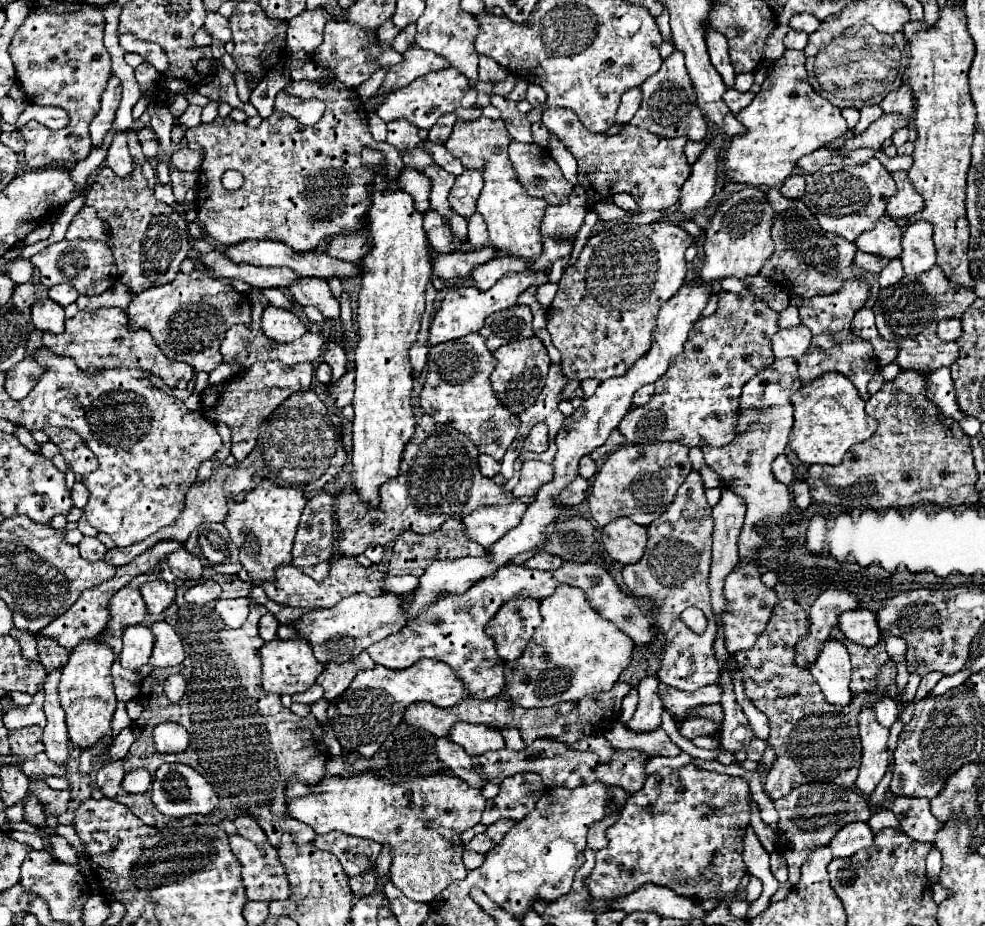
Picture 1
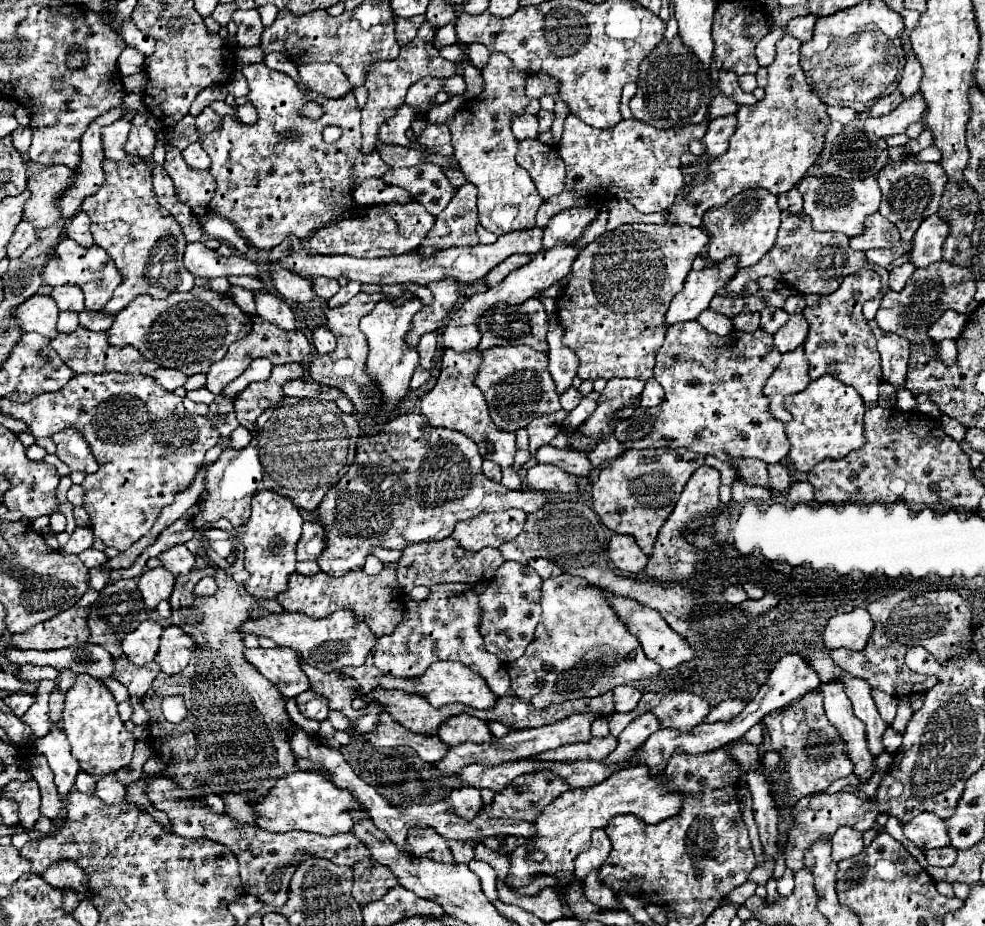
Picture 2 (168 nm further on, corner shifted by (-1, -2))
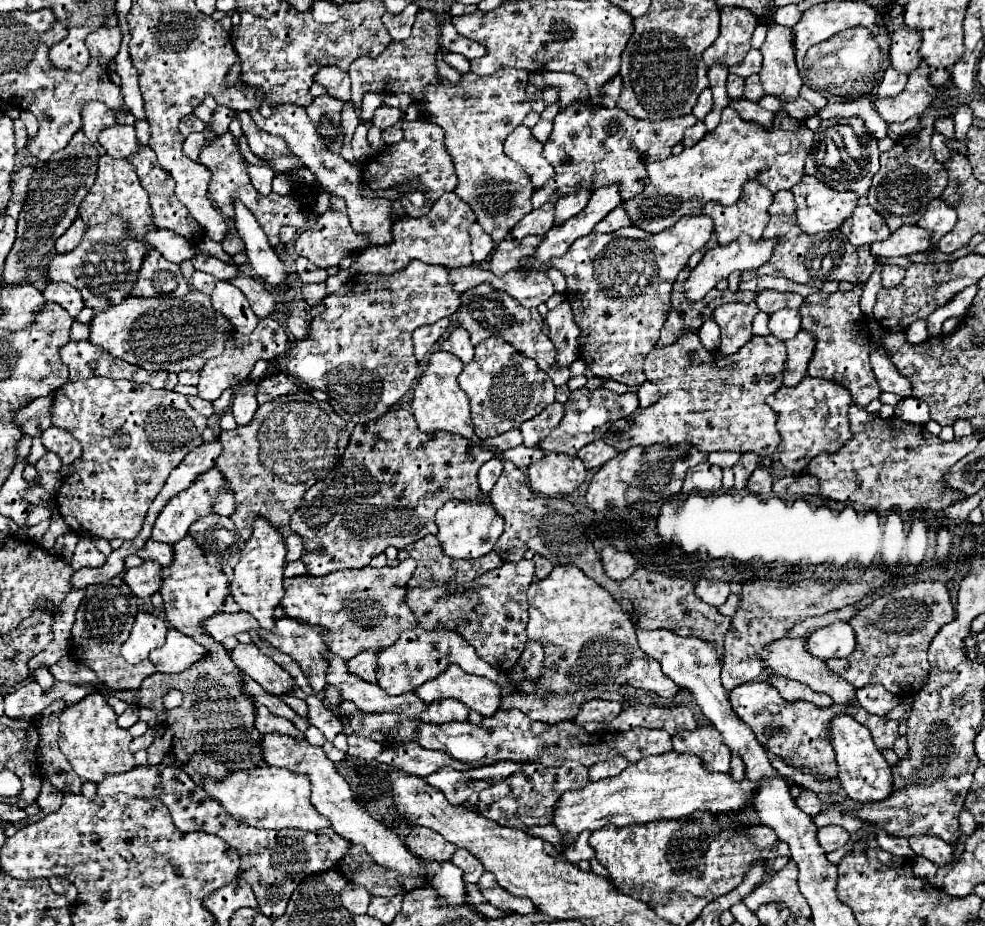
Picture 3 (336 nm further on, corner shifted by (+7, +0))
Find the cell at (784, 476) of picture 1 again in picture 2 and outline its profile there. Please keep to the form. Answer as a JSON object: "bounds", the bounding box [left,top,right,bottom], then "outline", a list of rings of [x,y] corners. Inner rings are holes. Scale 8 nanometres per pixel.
{"bounds":[769,463,791,493],"outline":[[[783,463],[769,465],[769,483],[771,483],[771,489],[775,493],[785,493],[789,489],[789,485],[791,485],[789,469]]]}

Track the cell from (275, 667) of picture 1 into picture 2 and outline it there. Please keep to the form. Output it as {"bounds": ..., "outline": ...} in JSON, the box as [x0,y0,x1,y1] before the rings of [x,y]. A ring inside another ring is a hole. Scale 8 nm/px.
{"bounds":[245,647,311,699],"outline":[[[273,647],[273,649],[245,649],[245,659],[253,663],[261,675],[265,675],[285,699],[297,697],[299,693],[311,689],[311,683],[301,669],[301,657],[297,651],[287,647]]]}

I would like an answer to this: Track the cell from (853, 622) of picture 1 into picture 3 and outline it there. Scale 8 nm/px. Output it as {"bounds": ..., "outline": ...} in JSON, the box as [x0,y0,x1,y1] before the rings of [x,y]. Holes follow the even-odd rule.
{"bounds":[807,623,855,659],"outline":[[[833,623],[807,637],[807,651],[819,659],[847,657],[855,649],[855,633],[849,623]]]}

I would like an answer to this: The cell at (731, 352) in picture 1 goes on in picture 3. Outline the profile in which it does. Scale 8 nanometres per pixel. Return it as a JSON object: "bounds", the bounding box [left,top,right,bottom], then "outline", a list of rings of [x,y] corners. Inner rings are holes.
{"bounds":[603,333,785,457],"outline":[[[683,333],[673,345],[655,347],[645,357],[645,377],[661,389],[659,401],[613,423],[603,439],[617,451],[653,443],[691,443],[707,453],[755,451],[769,457],[777,451],[781,437],[775,427],[777,415],[765,403],[765,397],[781,387],[785,357],[785,343],[771,334],[753,337],[739,353],[723,357],[719,351],[707,351],[695,333]]]}

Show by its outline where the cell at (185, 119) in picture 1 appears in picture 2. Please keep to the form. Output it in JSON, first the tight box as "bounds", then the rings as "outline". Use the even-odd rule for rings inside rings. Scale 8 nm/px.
{"bounds":[195,107,221,133],"outline":[[[205,107],[205,109],[201,111],[201,115],[195,117],[195,121],[197,121],[197,129],[199,129],[201,133],[211,133],[215,127],[219,127],[221,117],[219,117],[213,109]]]}

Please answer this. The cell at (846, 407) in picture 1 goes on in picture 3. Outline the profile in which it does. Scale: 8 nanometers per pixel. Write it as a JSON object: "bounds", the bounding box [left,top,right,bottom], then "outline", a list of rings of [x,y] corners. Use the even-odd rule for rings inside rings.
{"bounds":[767,375,851,473],"outline":[[[805,375],[795,387],[781,387],[773,395],[769,395],[767,405],[777,413],[777,429],[781,435],[777,453],[787,471],[803,473],[807,463],[815,455],[819,455],[821,451],[839,451],[845,441],[851,439],[847,417],[851,393],[833,381]]]}

